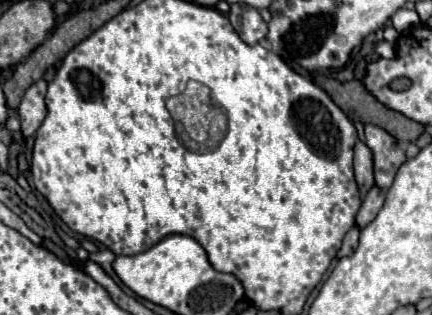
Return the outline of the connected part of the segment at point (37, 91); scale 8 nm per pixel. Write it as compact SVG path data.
M39 80L35 82L23 96L23 102L19 106L19 120L21 120L21 130L23 136L33 136L41 122L47 116L47 106L45 106L45 92L47 92L47 82Z

